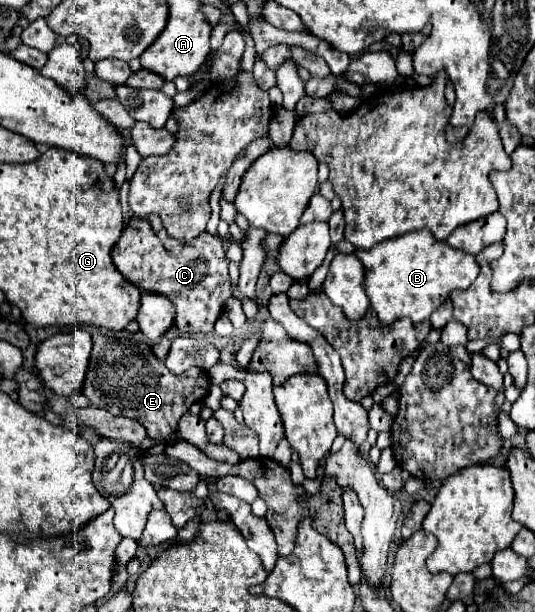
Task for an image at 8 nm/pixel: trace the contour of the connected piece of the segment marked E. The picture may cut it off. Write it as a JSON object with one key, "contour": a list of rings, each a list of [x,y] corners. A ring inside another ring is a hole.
{"contour":[[[94,334],[92,338],[94,338],[94,348],[92,348],[90,368],[86,374],[82,394],[92,402],[92,406],[104,408],[114,416],[136,418],[150,434],[150,440],[168,442],[170,436],[176,432],[176,424],[182,418],[182,414],[188,412],[188,408],[194,402],[200,402],[206,398],[208,388],[210,388],[210,378],[208,378],[206,370],[192,368],[180,376],[174,376],[172,372],[168,372],[166,364],[154,356],[154,352],[148,344],[124,344],[112,336],[104,336],[104,334]]]}

